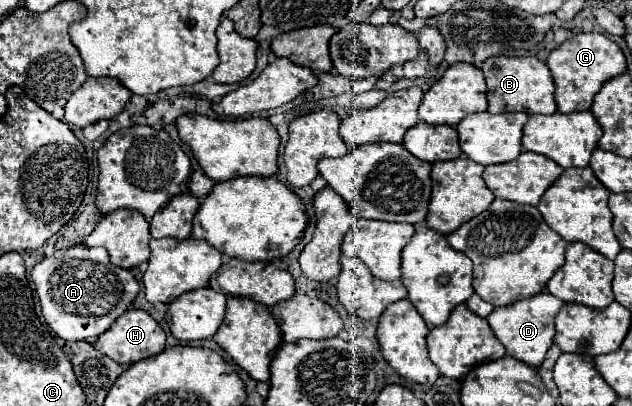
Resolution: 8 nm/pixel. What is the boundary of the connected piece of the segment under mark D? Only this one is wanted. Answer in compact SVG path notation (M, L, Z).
M541 292L537 296L519 300L511 306L503 306L503 308L495 308L489 314L489 326L493 328L495 336L499 338L499 342L507 348L507 354L537 368L541 366L549 346L553 344L553 334L555 334L555 314L559 312L559 308L563 306L563 302L559 298L555 298L549 292Z

